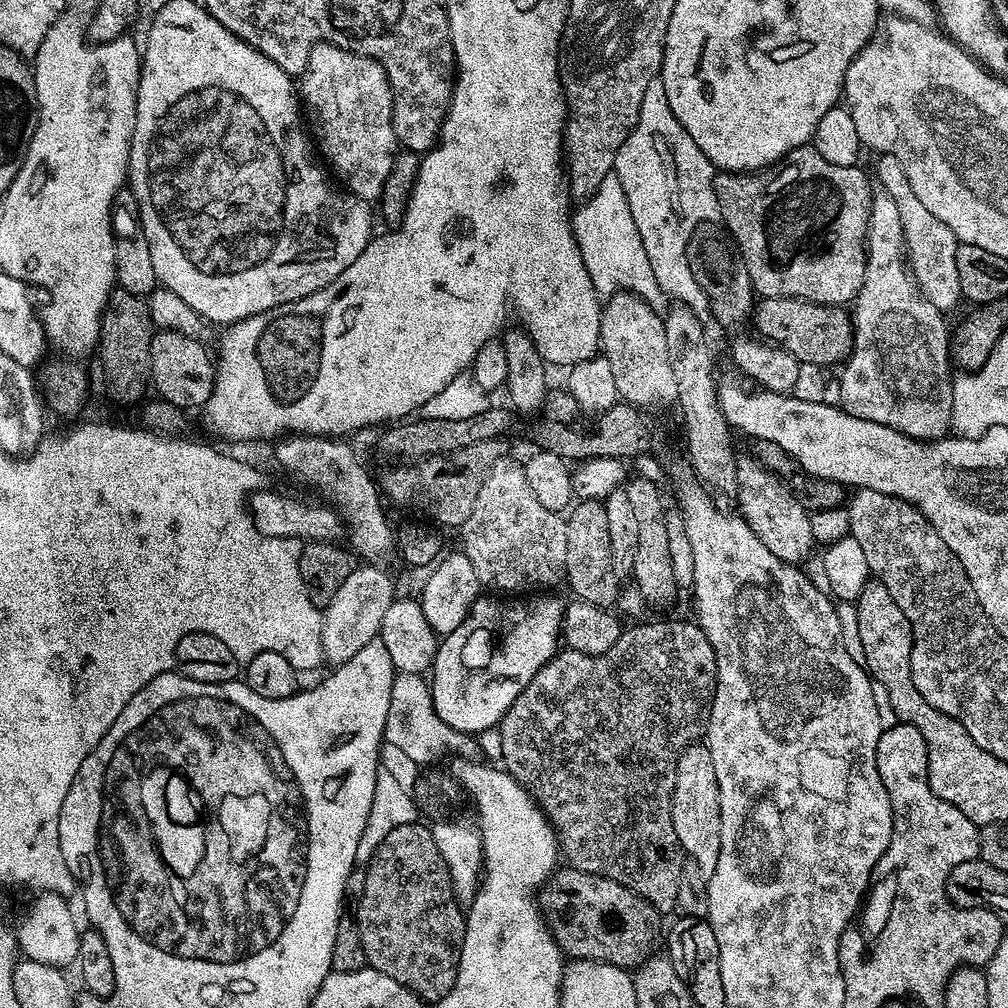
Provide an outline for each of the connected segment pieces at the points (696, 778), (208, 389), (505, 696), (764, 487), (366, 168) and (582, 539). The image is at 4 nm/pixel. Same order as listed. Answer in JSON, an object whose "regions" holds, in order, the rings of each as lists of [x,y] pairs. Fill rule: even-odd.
{"regions":[[[[693,742],[681,752],[676,760],[676,777],[674,778],[674,794],[672,795],[672,821],[674,834],[678,834],[678,842],[687,859],[692,860],[710,874],[714,866],[718,866],[718,850],[720,849],[720,803],[718,802],[718,778],[714,774],[714,758],[710,758],[707,743]]],[[[160,330],[152,337],[150,346],[150,384],[156,387],[155,395],[185,410],[203,409],[210,398],[216,381],[214,360],[208,357],[206,349],[195,336],[181,332]]],[[[481,595],[472,603],[458,630],[439,641],[430,669],[432,707],[438,718],[454,730],[469,734],[479,734],[499,725],[530,678],[534,678],[534,674],[556,655],[562,640],[565,601],[556,596],[540,596],[537,600],[491,600],[487,595]]],[[[741,455],[736,461],[736,494],[735,501],[740,502],[739,515],[754,530],[754,534],[782,562],[803,565],[813,555],[814,541],[810,534],[810,513],[801,506],[800,501],[792,495],[791,488],[769,472],[759,459],[751,455]],[[752,459],[752,460],[751,460]],[[813,548],[813,549],[812,549]]],[[[321,42],[310,50],[308,64],[298,84],[298,92],[307,115],[309,112],[316,123],[314,144],[319,155],[327,161],[330,168],[332,163],[331,171],[336,171],[344,179],[343,187],[352,195],[360,196],[369,202],[379,201],[398,151],[392,121],[392,87],[384,67],[376,60],[371,60],[369,56],[359,56],[333,44]]],[[[581,499],[567,513],[567,549],[564,576],[566,583],[568,582],[569,586],[572,587],[572,596],[575,599],[611,609],[622,595],[622,584],[616,579],[614,562],[610,558],[610,522],[608,521],[610,512],[609,509],[604,509],[604,506],[599,500]]]]}

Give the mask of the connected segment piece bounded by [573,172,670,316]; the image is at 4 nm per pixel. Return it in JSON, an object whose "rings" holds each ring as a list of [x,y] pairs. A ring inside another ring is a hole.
{"rings":[[[616,174],[607,175],[594,195],[577,208],[579,210],[573,215],[573,232],[597,295],[608,298],[618,291],[629,291],[646,301],[655,313],[665,315],[670,304],[669,297],[654,277],[650,258],[646,255],[642,236],[630,211],[628,195]]]}

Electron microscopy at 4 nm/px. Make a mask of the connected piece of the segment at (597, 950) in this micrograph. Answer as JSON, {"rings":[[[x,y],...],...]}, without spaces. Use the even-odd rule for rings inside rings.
{"rings":[[[571,866],[552,873],[539,893],[538,903],[561,949],[577,960],[597,960],[635,970],[653,955],[652,947],[662,936],[662,914],[653,904],[610,878]]]}

